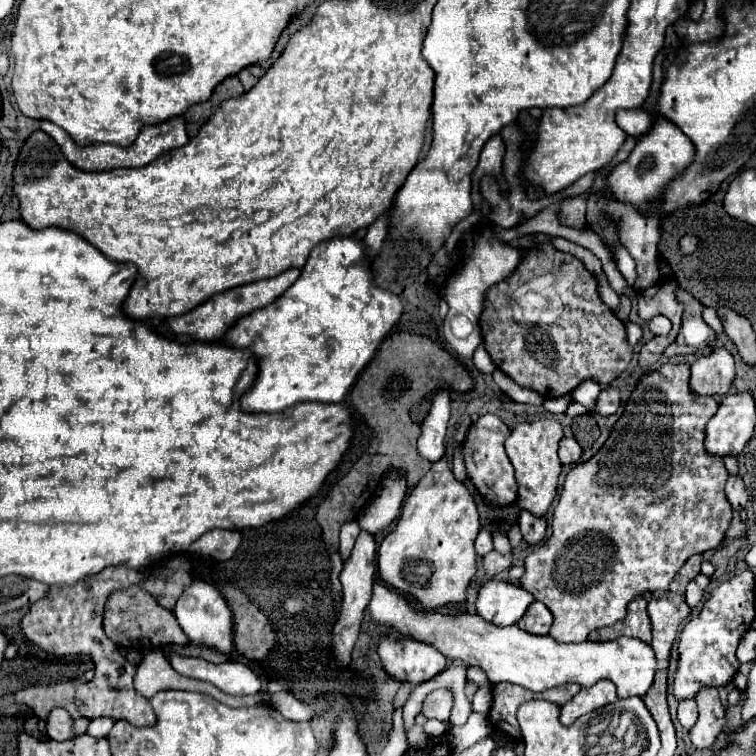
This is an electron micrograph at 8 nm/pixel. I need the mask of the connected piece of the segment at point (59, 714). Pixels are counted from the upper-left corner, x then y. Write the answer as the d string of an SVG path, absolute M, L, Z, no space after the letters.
M53 709L49 719L47 719L47 735L55 741L65 741L65 739L75 739L75 729L73 729L73 719L65 709Z

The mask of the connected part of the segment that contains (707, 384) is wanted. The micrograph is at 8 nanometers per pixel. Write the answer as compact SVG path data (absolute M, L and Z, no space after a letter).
M721 347L691 365L691 391L695 395L727 395L735 379L733 355Z

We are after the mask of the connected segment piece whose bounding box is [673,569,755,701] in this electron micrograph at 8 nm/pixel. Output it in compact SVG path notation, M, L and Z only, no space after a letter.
M747 569L715 587L697 617L693 617L679 637L679 663L673 677L673 695L677 701L695 699L703 687L727 687L741 663L735 657L741 635L755 619L755 577Z

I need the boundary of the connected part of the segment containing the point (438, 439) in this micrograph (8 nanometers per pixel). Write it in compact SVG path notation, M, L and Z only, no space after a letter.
M439 391L433 397L433 405L429 415L425 417L421 425L421 437L419 437L419 453L429 459L431 463L439 461L445 453L443 441L445 441L445 429L449 421L449 393Z

